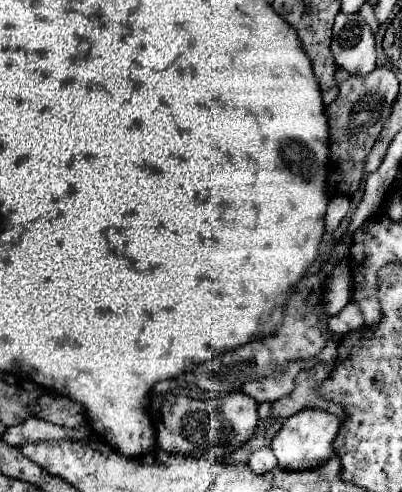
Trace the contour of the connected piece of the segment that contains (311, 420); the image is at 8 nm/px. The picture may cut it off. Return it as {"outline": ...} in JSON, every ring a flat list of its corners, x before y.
{"outline":[[303,409,293,417,289,417,271,443,271,449,279,461,279,467,289,471,305,471,305,469,317,469,319,465,327,463,335,455,333,439,339,431,339,425,341,421,335,415,327,411,317,411,317,409]]}

